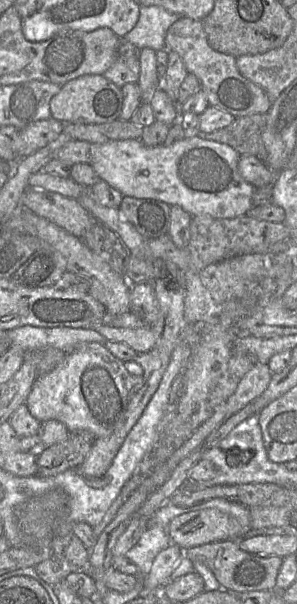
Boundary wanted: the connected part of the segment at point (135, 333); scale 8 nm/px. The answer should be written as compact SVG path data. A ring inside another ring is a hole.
M104 323L93 330L100 333L106 341L124 343L137 353L150 351L156 343L156 336L150 327L115 328Z

